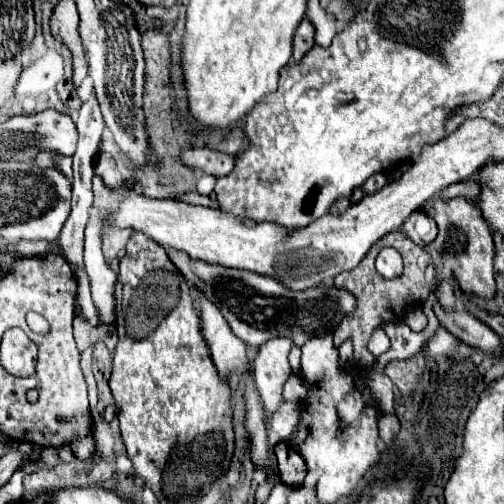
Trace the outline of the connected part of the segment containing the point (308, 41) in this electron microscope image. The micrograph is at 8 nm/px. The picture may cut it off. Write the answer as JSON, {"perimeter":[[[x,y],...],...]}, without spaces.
{"perimeter":[[[304,19],[304,21],[298,25],[296,33],[294,33],[294,55],[292,55],[292,59],[294,59],[294,61],[300,61],[300,59],[304,57],[304,53],[306,53],[312,45],[314,45],[314,25],[312,25],[308,19]]]}

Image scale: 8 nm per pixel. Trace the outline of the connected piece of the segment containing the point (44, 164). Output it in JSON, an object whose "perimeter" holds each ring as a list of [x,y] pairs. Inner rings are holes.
{"perimeter":[[[40,151],[40,155],[36,155],[34,163],[36,163],[38,167],[42,167],[42,169],[50,169],[50,167],[56,169],[56,165],[54,165],[54,161],[52,161],[54,155],[58,155],[58,153],[56,153],[56,151]]]}

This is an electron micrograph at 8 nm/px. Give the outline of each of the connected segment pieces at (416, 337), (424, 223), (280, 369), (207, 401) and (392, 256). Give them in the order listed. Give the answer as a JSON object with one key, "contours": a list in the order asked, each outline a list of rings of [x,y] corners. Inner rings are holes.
{"contours":[[[[430,295],[426,299],[426,303],[422,303],[424,313],[428,315],[428,325],[422,331],[412,331],[406,323],[398,323],[398,327],[382,327],[386,331],[386,335],[390,337],[390,349],[388,353],[380,355],[376,359],[376,369],[384,371],[384,365],[392,359],[410,359],[412,355],[416,355],[416,351],[420,351],[428,339],[434,335],[434,331],[440,327],[434,311],[432,311],[432,303],[434,303],[434,295]]],[[[422,211],[412,213],[400,231],[406,233],[414,243],[420,243],[420,245],[430,245],[438,235],[438,227],[436,227],[434,219],[424,215]]],[[[270,339],[258,349],[254,359],[254,381],[262,397],[262,407],[266,411],[266,421],[284,403],[282,387],[290,377],[292,369],[288,363],[288,353],[292,349],[290,339]]],[[[134,233],[126,245],[126,255],[120,259],[124,265],[116,283],[116,329],[118,345],[114,351],[114,369],[110,377],[110,389],[116,405],[120,407],[120,431],[134,463],[134,473],[146,481],[156,497],[170,499],[172,503],[188,499],[200,501],[210,491],[212,483],[228,471],[234,455],[234,427],[232,427],[232,389],[226,377],[220,377],[206,341],[200,331],[198,307],[190,297],[190,287],[168,259],[166,251],[158,243],[150,243],[140,233]],[[178,453],[186,457],[192,453],[192,467],[178,467],[174,461]]],[[[382,249],[376,257],[376,269],[382,277],[394,279],[402,273],[402,255],[396,249]]]]}

